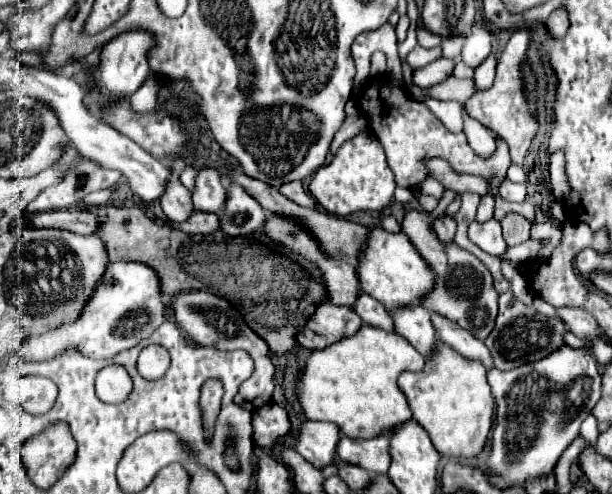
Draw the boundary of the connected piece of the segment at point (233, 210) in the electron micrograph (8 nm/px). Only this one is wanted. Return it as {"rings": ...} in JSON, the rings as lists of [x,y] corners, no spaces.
{"rings":[[[230,185],[226,205],[218,217],[220,231],[228,237],[238,237],[258,231],[262,227],[262,221],[266,219],[266,213],[258,205],[258,201],[250,197],[240,185]]]}

